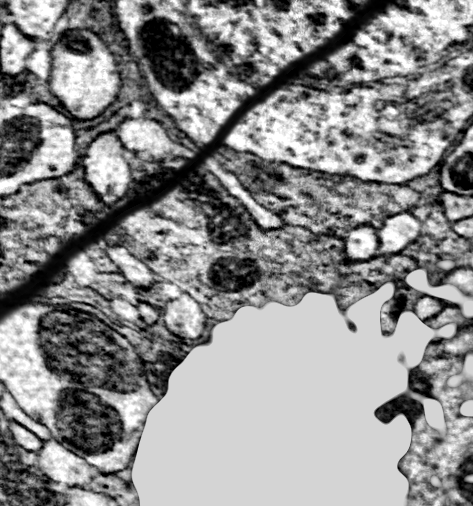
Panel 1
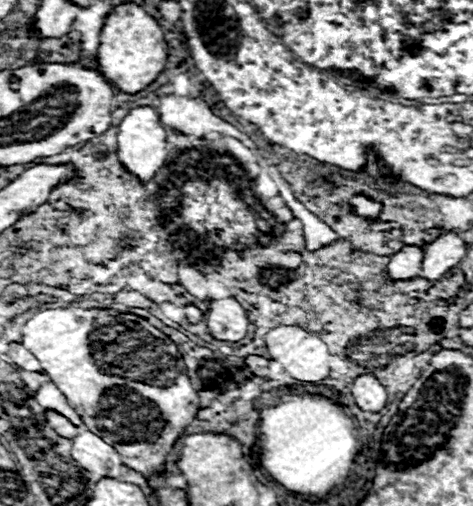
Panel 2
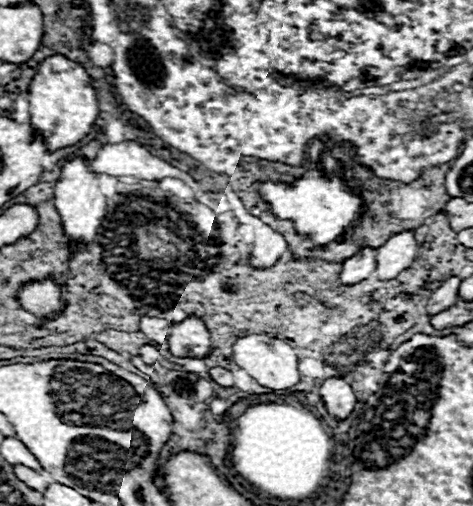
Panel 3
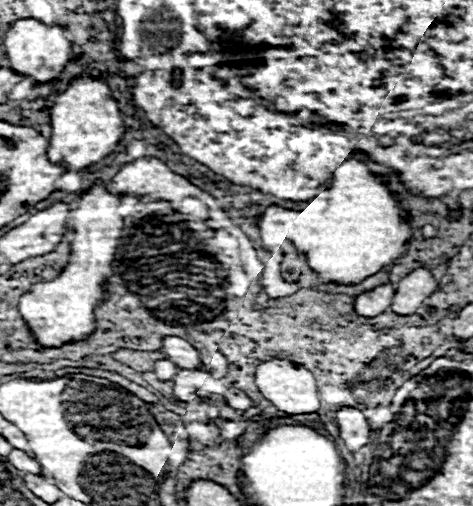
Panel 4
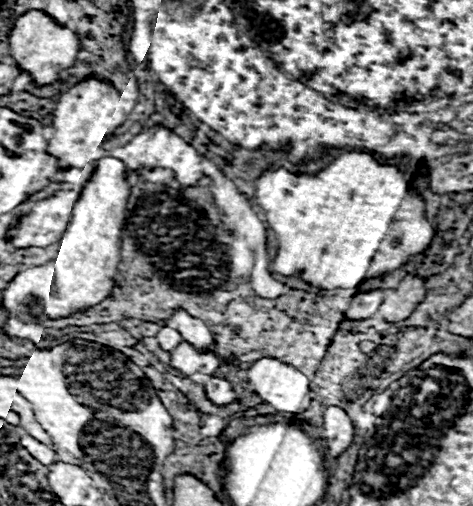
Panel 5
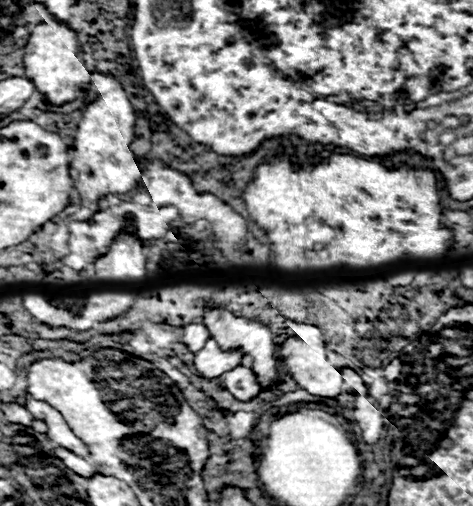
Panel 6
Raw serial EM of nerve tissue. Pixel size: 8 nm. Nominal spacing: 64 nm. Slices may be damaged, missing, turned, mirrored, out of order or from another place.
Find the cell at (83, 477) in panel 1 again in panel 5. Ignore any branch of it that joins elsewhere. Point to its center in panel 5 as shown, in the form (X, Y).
(76, 489)

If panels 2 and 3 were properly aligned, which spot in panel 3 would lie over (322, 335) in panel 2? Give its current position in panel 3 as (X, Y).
(288, 338)

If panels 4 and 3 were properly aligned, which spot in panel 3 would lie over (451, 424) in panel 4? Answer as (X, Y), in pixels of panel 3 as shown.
(433, 394)

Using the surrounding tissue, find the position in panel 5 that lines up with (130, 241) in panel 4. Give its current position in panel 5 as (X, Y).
(141, 205)

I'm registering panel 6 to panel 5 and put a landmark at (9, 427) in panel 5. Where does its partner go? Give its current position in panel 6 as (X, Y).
(43, 436)

